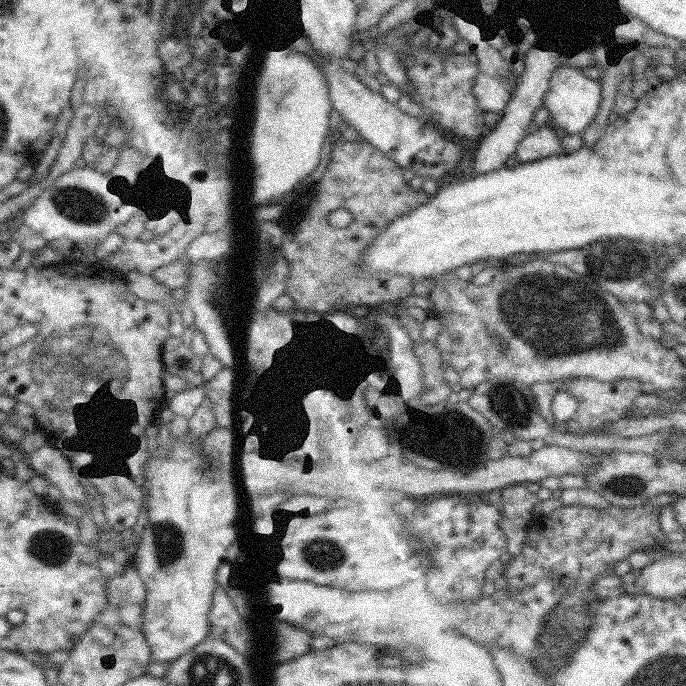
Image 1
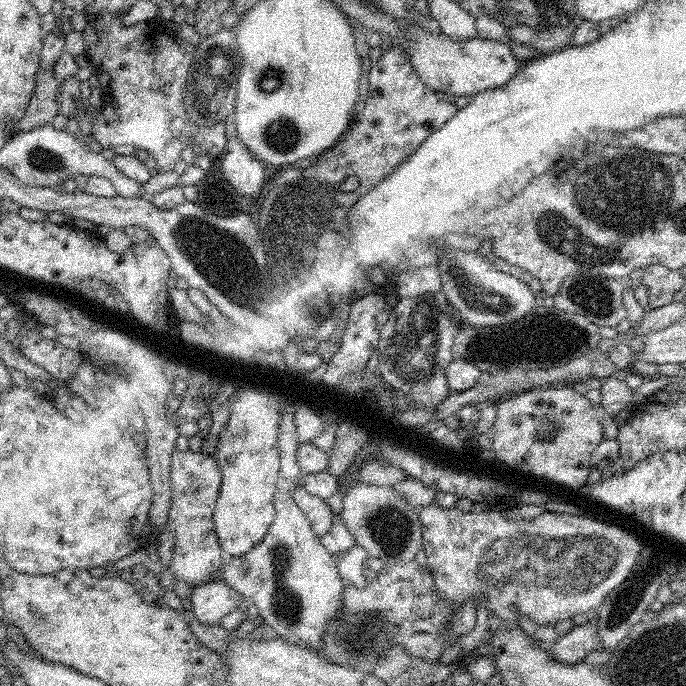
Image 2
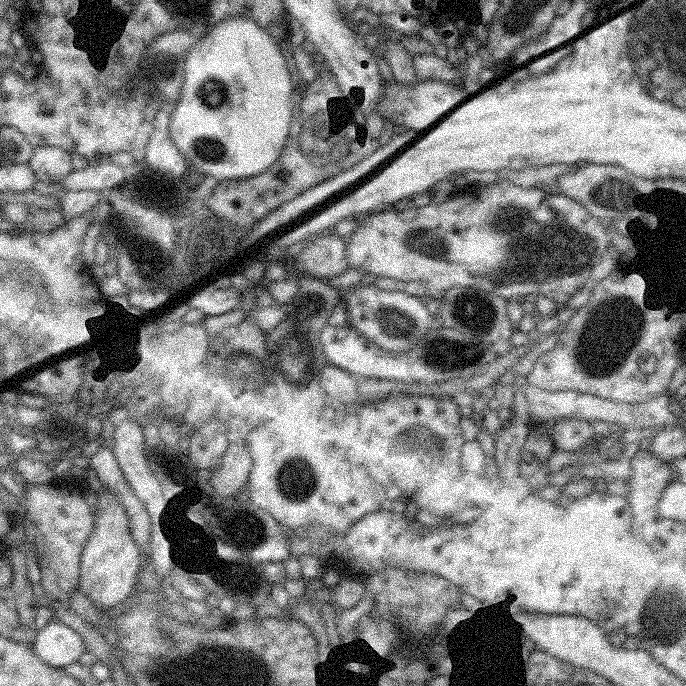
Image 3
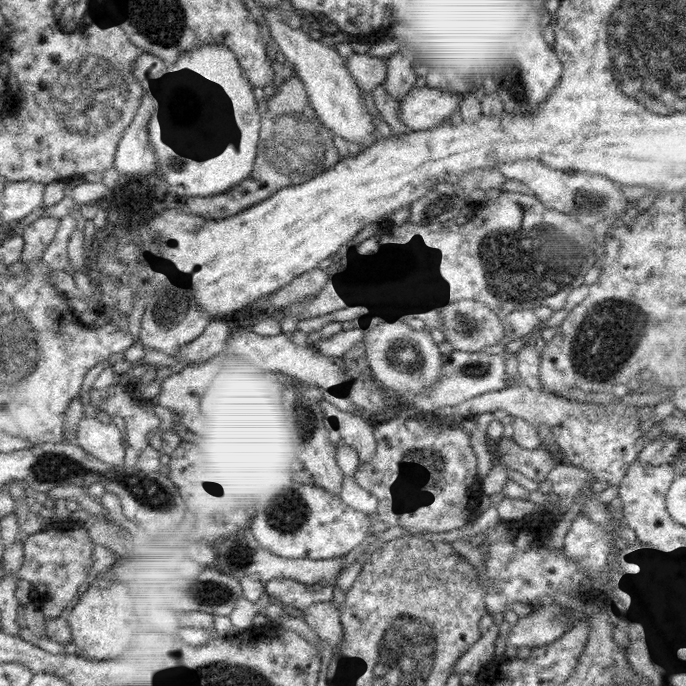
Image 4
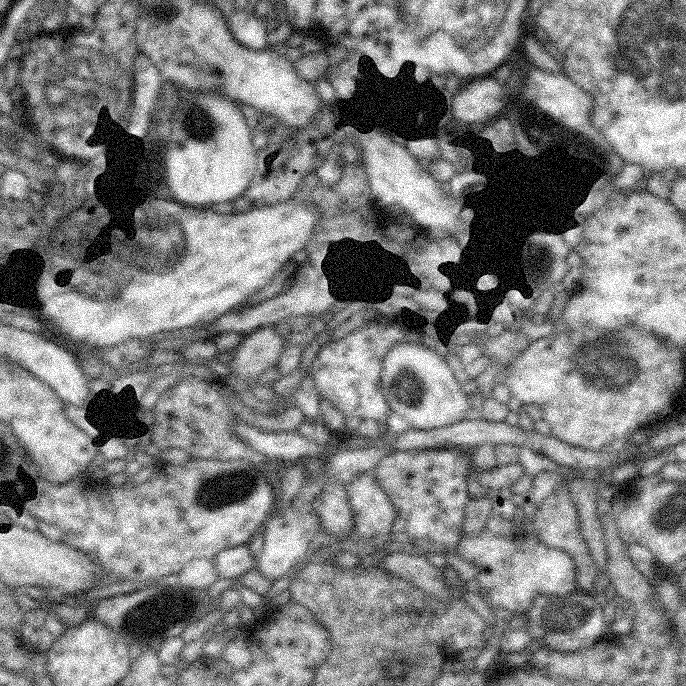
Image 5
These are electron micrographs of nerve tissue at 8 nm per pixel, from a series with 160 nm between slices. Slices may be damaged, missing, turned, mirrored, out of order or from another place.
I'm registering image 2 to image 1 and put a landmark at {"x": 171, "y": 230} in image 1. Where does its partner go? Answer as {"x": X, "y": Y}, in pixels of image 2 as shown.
{"x": 147, "y": 182}

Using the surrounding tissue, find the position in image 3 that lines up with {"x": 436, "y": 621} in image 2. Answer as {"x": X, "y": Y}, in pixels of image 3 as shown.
{"x": 291, "y": 685}

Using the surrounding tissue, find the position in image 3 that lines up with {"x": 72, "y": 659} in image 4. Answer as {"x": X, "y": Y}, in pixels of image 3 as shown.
{"x": 75, "y": 621}

